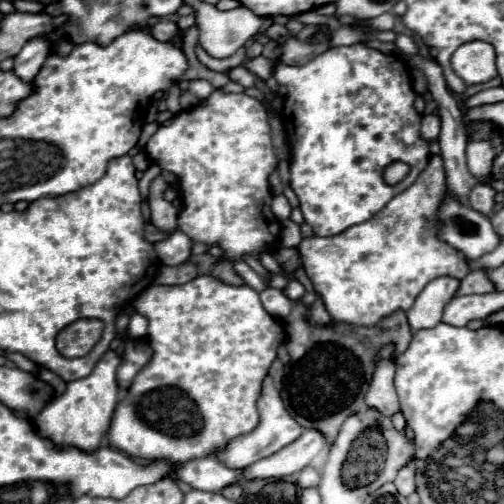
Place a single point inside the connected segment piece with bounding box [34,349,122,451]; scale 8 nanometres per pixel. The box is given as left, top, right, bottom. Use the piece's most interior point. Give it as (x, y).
(81, 415)

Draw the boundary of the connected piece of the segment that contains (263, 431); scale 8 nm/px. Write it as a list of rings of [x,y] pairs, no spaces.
[[[266,377],[266,381],[264,381],[262,397],[258,401],[258,411],[260,411],[260,423],[258,423],[258,427],[254,431],[250,431],[248,435],[240,435],[240,437],[232,439],[216,455],[222,463],[226,463],[232,469],[244,469],[244,467],[248,467],[248,465],[252,465],[252,463],[256,463],[256,461],[260,461],[264,457],[274,455],[282,447],[286,447],[292,441],[296,441],[298,435],[302,433],[302,427],[290,417],[290,413],[286,413],[286,407],[284,407],[284,403],[280,399],[280,393],[276,391],[276,387],[274,387],[274,383],[272,383],[270,377]]]

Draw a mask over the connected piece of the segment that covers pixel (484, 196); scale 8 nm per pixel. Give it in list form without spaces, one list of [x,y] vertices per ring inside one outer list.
[[[476,183],[474,189],[468,195],[468,203],[470,203],[472,209],[488,215],[492,211],[492,207],[494,207],[494,195],[496,195],[496,191],[490,185]]]

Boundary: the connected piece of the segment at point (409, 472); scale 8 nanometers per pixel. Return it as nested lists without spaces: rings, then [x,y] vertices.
[[[406,465],[398,471],[398,477],[394,479],[394,485],[398,487],[398,491],[408,497],[416,491],[416,485],[414,485],[414,467],[412,465]]]

